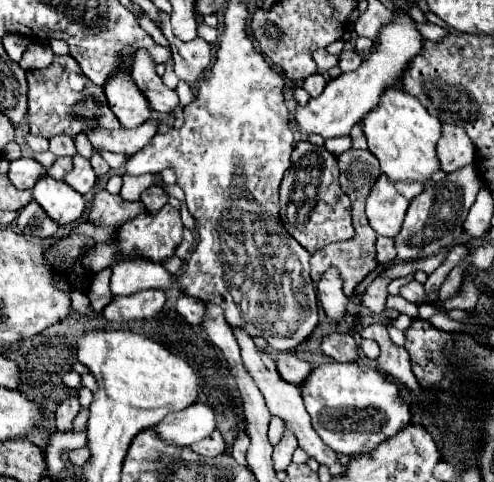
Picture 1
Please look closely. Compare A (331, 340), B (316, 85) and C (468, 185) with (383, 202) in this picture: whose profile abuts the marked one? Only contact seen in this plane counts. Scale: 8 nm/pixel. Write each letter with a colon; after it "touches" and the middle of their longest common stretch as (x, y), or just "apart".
A: apart
B: apart
C: touches (403, 219)

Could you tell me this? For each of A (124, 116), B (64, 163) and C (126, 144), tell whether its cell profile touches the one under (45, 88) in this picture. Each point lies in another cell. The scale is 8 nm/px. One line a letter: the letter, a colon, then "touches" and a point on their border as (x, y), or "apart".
A: touches (110, 107)
B: apart
C: touches (102, 128)

